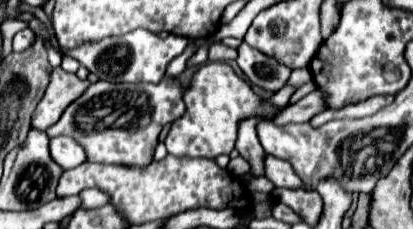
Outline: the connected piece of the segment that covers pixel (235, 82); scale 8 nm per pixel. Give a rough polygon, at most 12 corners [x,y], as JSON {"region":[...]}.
{"region":[[225,62],[203,64],[167,150],[215,158],[235,148],[239,120],[279,112]]}

